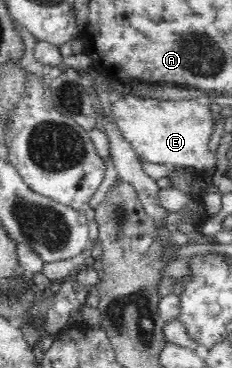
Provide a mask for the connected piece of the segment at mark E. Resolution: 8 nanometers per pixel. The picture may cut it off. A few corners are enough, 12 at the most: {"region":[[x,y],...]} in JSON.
{"region":[[115,95],[143,160],[215,172],[208,102]]}

